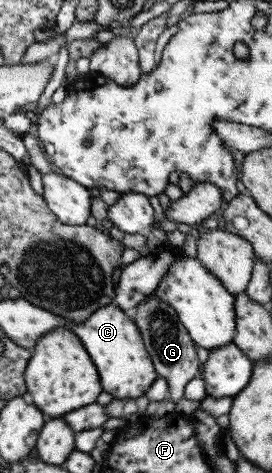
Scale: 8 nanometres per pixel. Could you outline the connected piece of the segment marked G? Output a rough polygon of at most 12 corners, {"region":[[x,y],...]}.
{"region":[[156,296],[130,318],[172,402],[198,375],[196,345]]}

